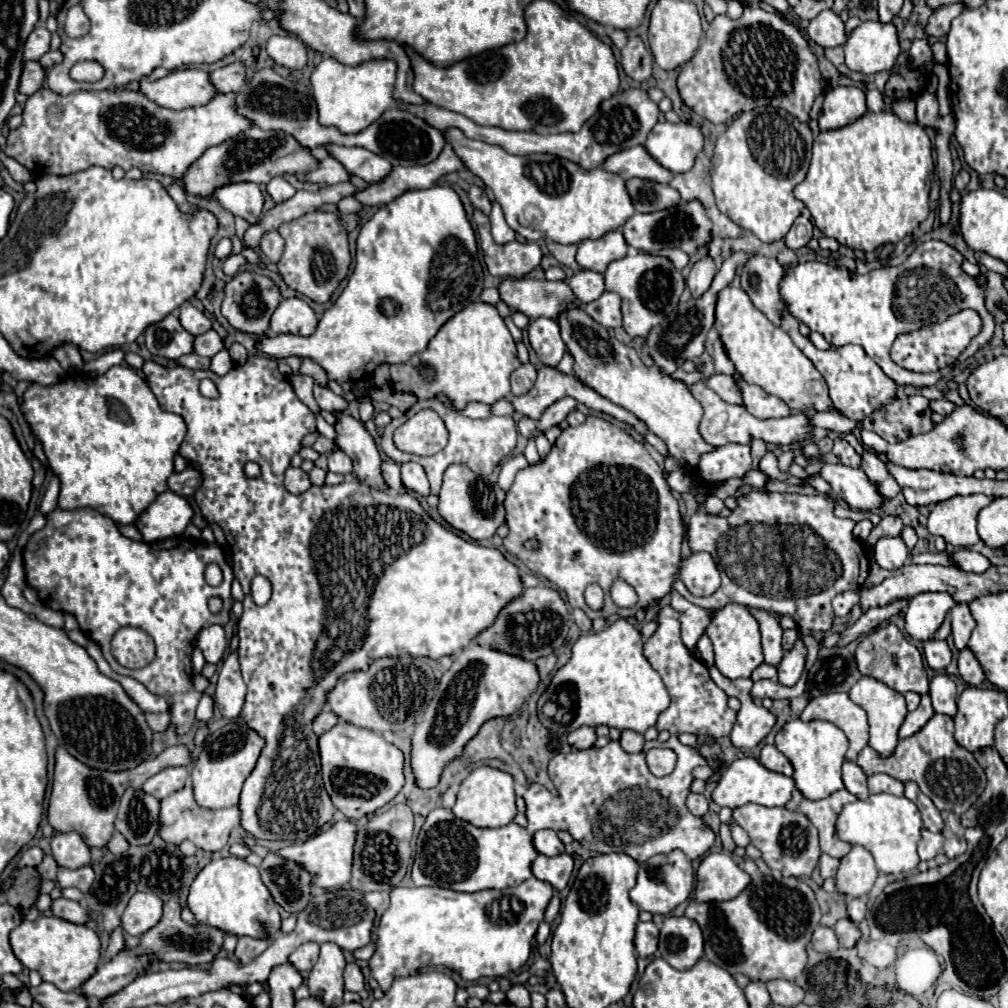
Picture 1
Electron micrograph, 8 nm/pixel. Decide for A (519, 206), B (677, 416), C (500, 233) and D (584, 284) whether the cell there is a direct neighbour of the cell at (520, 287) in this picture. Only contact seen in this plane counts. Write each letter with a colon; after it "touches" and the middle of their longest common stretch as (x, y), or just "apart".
A: apart
B: touches (567, 310)
C: apart
D: touches (574, 292)

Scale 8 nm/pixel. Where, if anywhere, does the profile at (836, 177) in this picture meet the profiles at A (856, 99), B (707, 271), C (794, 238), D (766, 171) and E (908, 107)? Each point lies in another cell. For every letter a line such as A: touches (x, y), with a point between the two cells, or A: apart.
A: touches (846, 124)
B: apart
C: touches (811, 221)
D: touches (804, 178)
E: touches (901, 118)

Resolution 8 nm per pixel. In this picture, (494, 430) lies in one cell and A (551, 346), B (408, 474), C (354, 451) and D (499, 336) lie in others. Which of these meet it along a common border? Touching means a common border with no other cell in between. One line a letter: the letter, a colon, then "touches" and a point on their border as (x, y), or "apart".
A: apart
B: touches (423, 470)
C: touches (380, 449)
D: touches (426, 399)

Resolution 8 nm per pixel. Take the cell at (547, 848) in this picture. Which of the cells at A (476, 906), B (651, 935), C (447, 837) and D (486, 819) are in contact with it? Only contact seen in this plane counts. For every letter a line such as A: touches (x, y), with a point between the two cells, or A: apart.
A: apart
B: apart
C: touches (533, 845)
D: apart

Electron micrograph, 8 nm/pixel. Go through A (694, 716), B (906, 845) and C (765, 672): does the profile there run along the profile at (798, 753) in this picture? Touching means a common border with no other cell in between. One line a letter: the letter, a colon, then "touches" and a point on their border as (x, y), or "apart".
A: apart
B: touches (836, 790)
C: apart

